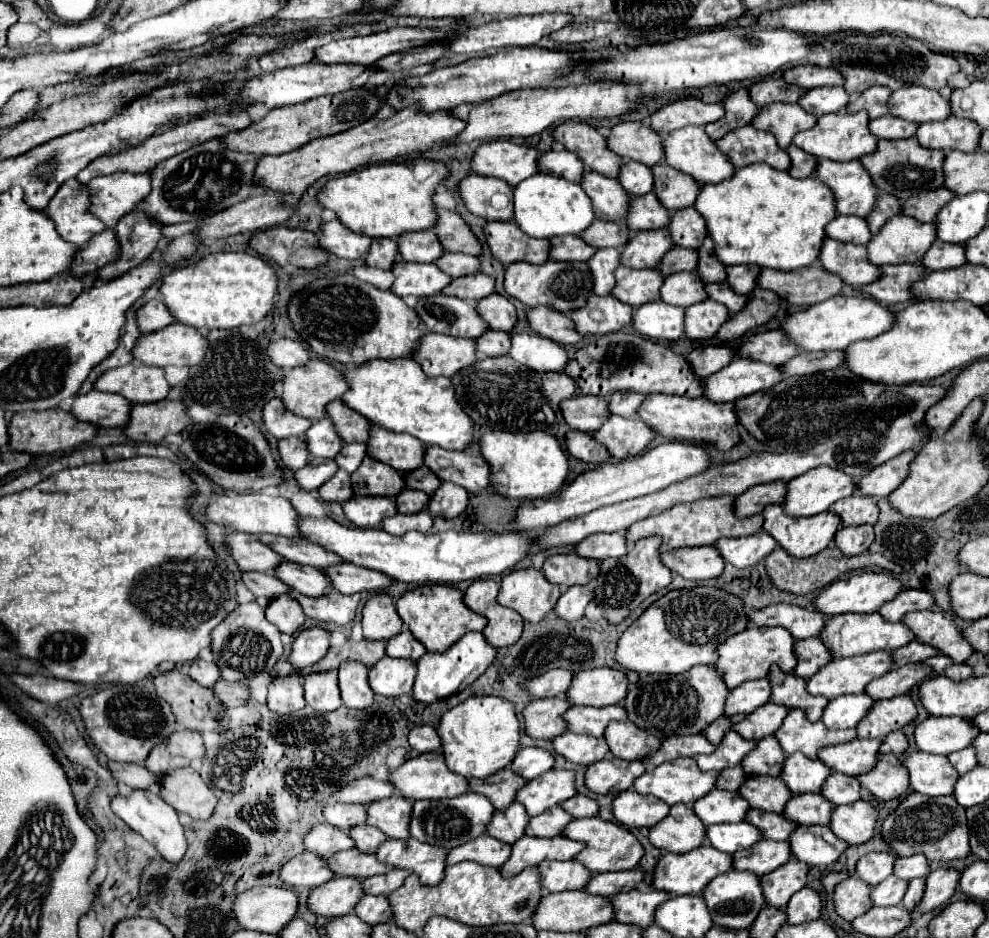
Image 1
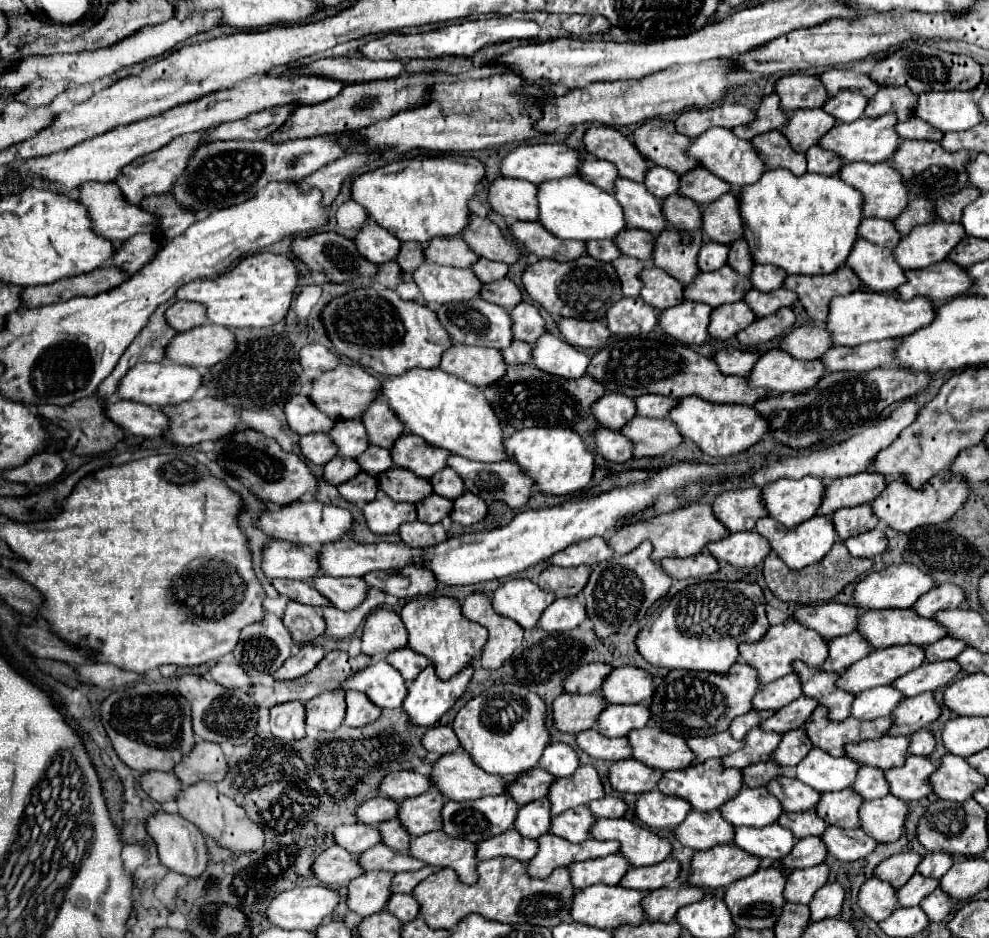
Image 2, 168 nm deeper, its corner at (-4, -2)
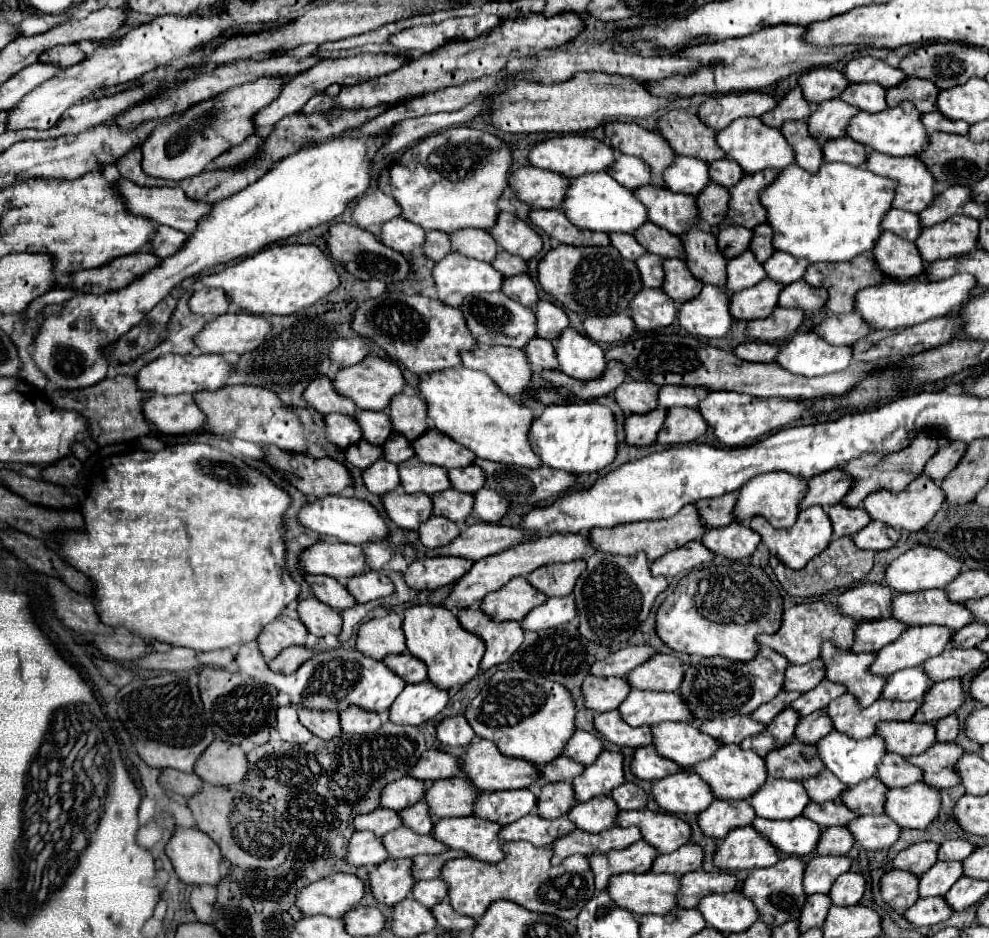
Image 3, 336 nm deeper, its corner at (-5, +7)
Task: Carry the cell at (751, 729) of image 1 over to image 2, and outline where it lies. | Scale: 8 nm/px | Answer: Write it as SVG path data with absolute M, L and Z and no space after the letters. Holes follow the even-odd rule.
M797 698L791 704L783 706L781 710L777 710L777 714L773 714L771 718L767 718L765 722L761 722L763 730L775 730L775 732L789 732L795 730L799 726L803 726L809 720L809 714L819 706L819 702L815 698Z

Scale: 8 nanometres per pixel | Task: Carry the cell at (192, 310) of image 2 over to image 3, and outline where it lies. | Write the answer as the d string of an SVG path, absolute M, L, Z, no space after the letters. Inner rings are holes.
M198 289L192 293L188 305L192 313L206 315L206 317L222 315L228 309L228 301L222 289Z

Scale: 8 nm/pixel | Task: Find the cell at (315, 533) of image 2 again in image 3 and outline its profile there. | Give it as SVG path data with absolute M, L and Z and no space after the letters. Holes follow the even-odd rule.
M328 495L324 499L316 499L310 505L306 505L300 513L298 513L298 523L304 525L306 529L332 537L336 541L342 543L352 543L352 545L364 545L368 543L372 537L384 541L388 535L388 529L382 521L382 517L378 515L378 511L362 499L354 499L354 497L338 497L338 495Z

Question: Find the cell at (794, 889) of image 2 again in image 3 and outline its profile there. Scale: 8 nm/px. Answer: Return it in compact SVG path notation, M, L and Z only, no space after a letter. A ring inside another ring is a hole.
M846 855L840 857L812 857L804 871L804 891L808 895L828 893L830 885L850 869L852 861Z

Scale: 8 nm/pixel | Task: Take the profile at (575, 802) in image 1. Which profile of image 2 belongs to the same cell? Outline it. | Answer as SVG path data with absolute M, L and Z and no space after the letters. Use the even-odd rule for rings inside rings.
M603 796L601 800L591 802L589 808L597 818L623 818L627 812L627 804L619 796Z

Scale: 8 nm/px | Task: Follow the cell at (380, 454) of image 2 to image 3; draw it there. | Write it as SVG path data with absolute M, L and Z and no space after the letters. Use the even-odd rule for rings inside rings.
M392 433L384 445L382 445L382 457L390 463L402 463L406 459L410 459L414 453L410 449L410 443L406 443L406 439L398 433Z

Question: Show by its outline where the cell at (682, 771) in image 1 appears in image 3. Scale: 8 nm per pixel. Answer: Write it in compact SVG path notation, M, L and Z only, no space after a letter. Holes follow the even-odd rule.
M722 745L710 759L700 761L686 771L692 771L708 783L716 799L750 799L750 793L758 791L762 781L766 781L764 759L754 751L742 751L738 745Z

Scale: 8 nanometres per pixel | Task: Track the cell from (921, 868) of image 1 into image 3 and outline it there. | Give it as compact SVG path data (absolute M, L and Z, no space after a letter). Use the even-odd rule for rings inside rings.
M964 839L944 841L938 849L938 861L964 861L972 853L972 845Z

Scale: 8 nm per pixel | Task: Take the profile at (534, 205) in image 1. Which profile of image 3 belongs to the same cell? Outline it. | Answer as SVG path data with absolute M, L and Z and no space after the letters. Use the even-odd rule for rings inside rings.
M584 173L582 177L570 177L568 189L562 199L562 213L568 217L572 225L578 229L590 229L590 231L604 231L604 233L634 233L646 217L646 207L640 205L640 201L634 197L634 193L622 185L618 185L608 173Z

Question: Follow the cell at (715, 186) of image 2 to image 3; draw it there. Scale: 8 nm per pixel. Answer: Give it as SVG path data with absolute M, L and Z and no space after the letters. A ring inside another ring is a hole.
M718 159L714 163L708 163L708 171L710 171L710 181L714 181L726 189L736 185L744 175L742 169L730 159Z

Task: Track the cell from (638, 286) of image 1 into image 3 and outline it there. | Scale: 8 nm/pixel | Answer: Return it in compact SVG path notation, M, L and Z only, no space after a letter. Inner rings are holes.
M664 259L662 267L664 267L662 291L678 305L694 299L704 287L704 283L694 279L694 275L688 271L682 259Z

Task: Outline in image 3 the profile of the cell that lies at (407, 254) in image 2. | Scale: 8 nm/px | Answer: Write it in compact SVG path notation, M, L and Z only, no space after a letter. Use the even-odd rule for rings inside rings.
M428 231L426 239L422 243L422 253L424 257L432 259L432 261L440 261L446 253L450 253L450 239L446 233L438 233L438 231Z

